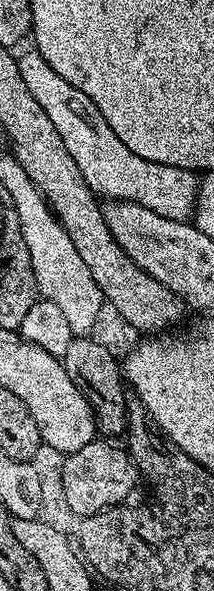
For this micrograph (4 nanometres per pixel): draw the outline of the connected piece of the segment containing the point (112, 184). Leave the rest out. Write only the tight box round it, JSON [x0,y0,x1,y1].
[17,49,198,220]

